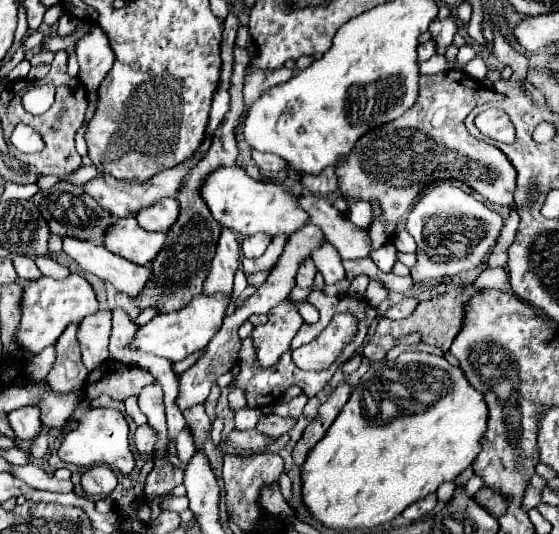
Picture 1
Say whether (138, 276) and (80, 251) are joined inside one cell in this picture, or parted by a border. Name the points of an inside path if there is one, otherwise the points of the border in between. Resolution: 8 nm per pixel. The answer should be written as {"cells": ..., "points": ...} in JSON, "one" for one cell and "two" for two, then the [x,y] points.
{"cells":"one","points":[[101,265]]}

